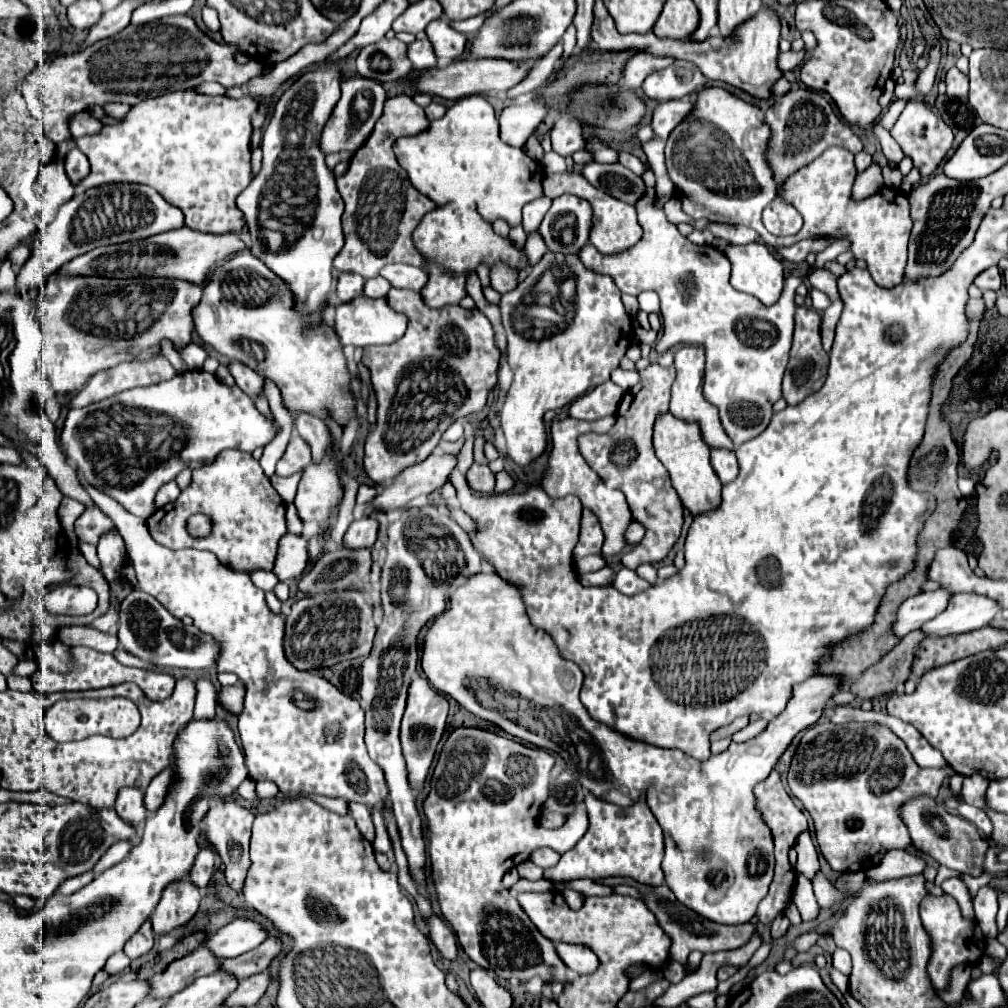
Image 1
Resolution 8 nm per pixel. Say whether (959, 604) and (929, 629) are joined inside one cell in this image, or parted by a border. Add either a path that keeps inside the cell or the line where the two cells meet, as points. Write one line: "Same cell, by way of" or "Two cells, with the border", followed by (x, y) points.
Same cell, by way of (947, 623)

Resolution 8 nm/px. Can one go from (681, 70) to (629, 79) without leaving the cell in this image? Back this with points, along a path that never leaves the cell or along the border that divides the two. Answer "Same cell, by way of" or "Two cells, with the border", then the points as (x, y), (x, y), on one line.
Two cells, with the border (641, 87), (644, 84), (644, 81), (652, 73), (655, 73), (656, 71), (661, 71), (662, 69), (669, 67), (672, 63), (674, 63), (675, 60)

